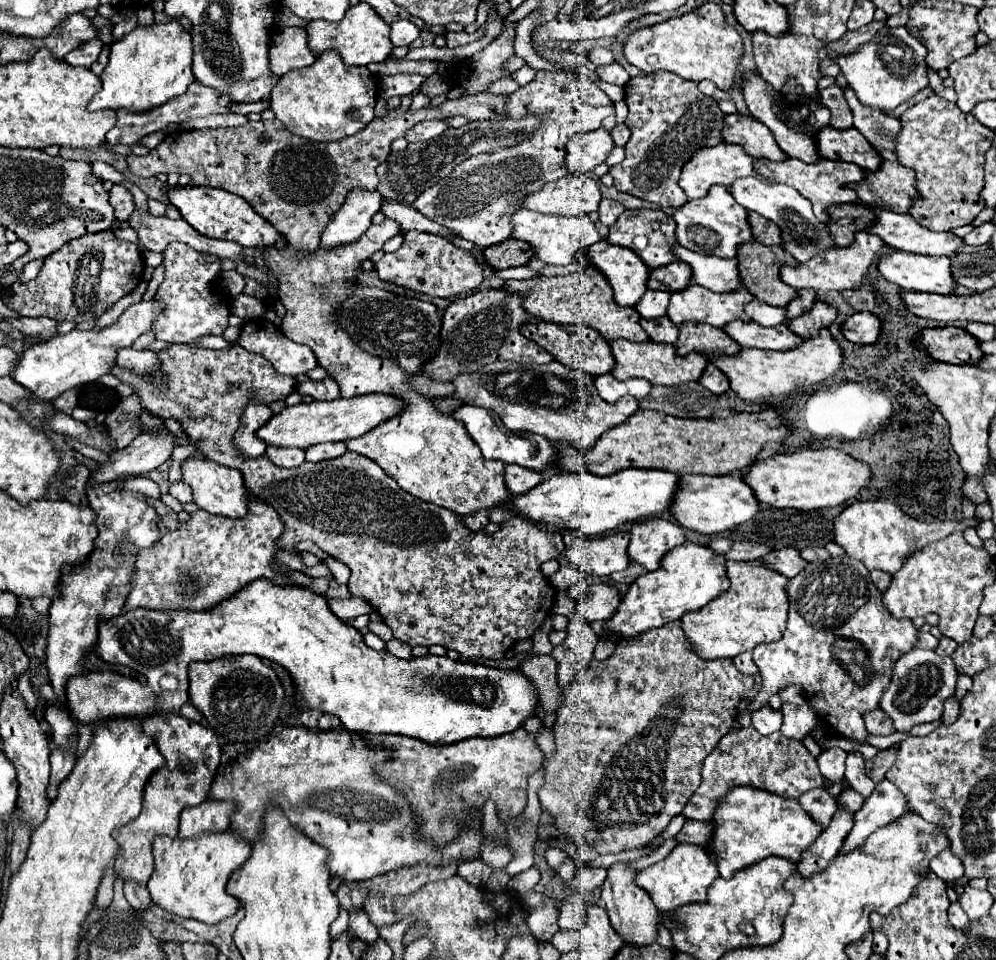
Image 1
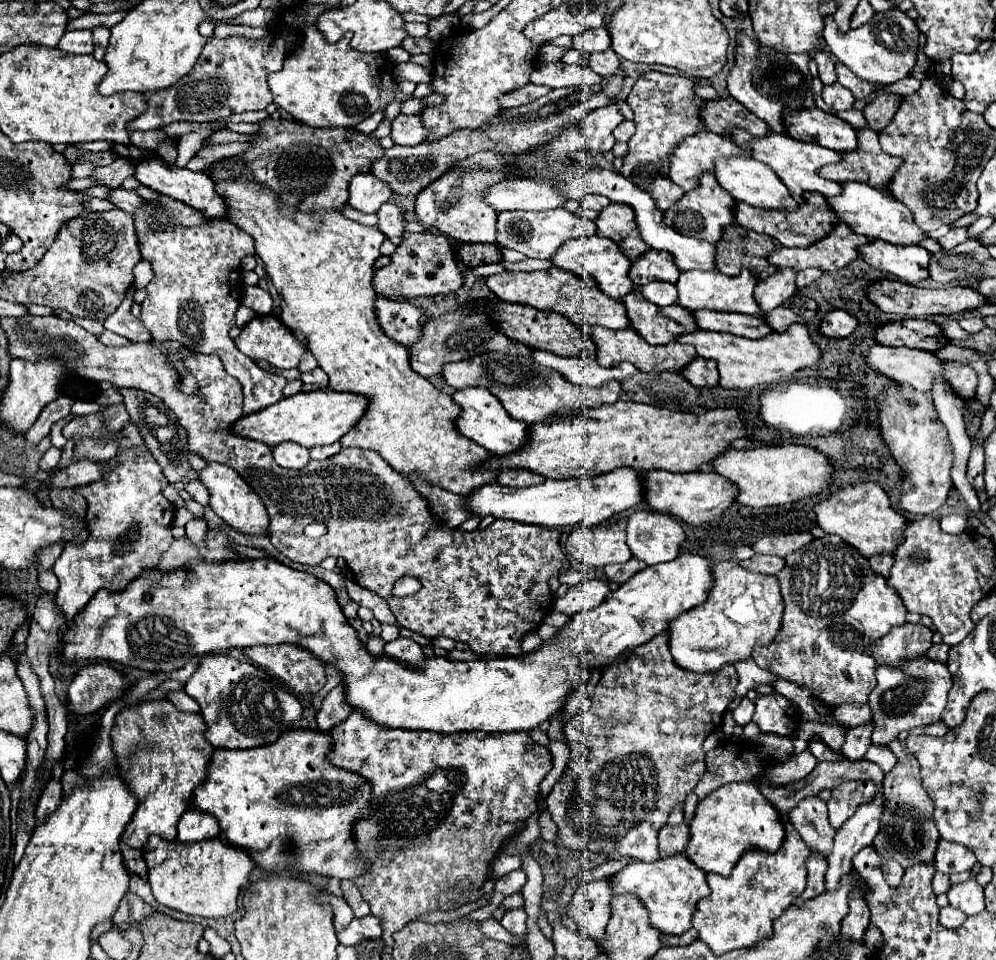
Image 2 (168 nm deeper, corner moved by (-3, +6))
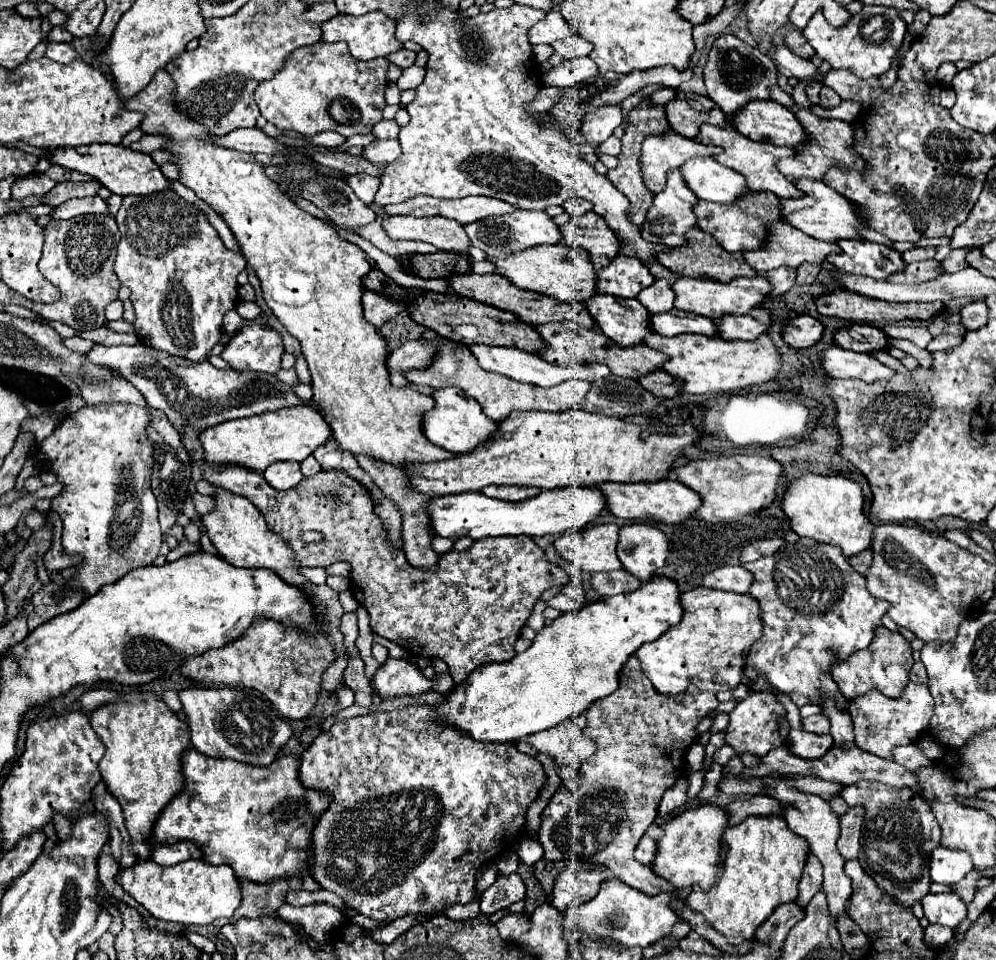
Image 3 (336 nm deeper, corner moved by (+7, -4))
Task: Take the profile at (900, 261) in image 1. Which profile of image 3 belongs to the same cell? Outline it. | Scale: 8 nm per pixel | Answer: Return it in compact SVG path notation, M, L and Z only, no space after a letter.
M843 240L837 244L841 246L843 254L831 254L827 262L831 262L841 272L887 280L891 274L905 270L901 254L893 248L867 240Z

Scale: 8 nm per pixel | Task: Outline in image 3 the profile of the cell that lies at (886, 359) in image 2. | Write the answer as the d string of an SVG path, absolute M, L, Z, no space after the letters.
M831 346L821 354L821 366L831 378L859 378L863 382L889 380L895 370L881 364L871 354L857 354L841 346Z

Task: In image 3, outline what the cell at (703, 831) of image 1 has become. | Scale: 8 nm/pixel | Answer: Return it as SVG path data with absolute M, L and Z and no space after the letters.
M643 836L637 850L635 850L635 856L641 864L653 864L653 858L657 856L657 842L651 838L651 836Z

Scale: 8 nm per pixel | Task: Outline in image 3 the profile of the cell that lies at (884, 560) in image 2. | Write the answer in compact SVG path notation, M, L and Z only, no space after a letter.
M863 550L861 554L849 558L849 564L851 564L851 566L853 566L861 576L865 576L865 574L869 572L871 562L873 562L873 552L871 552L871 550Z

